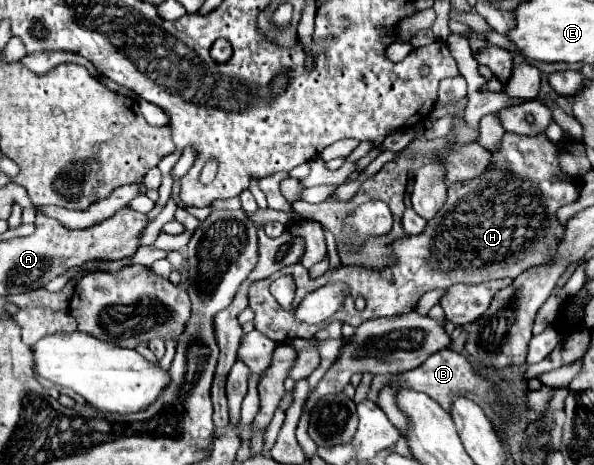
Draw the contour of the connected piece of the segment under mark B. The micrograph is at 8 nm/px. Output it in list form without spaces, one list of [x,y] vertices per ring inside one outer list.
[[[443,349],[443,351],[437,351],[433,353],[425,363],[421,363],[417,369],[411,369],[411,371],[405,371],[397,377],[393,377],[393,381],[389,385],[385,385],[379,393],[377,405],[385,411],[385,415],[393,421],[393,425],[405,435],[405,427],[407,427],[407,419],[403,417],[403,413],[399,411],[397,407],[397,401],[395,401],[395,391],[399,387],[407,387],[407,389],[415,389],[415,391],[421,391],[421,393],[427,393],[431,399],[435,399],[445,411],[449,411],[453,399],[457,399],[459,395],[463,395],[465,391],[477,391],[481,395],[485,395],[485,391],[489,389],[489,385],[479,379],[477,375],[477,369],[459,353],[451,351],[451,349]]]

